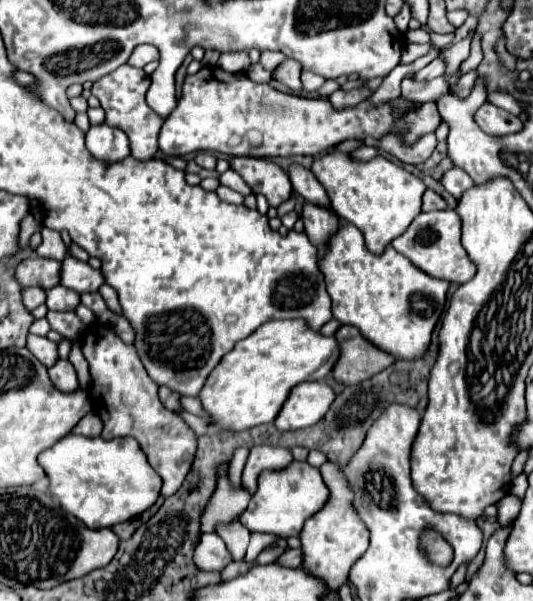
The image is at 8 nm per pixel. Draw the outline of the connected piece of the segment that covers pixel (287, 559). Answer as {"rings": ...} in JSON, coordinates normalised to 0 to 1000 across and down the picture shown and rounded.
{"rings":[[[555,912],[555,915],[537,915],[537,918],[522,928],[522,938],[540,942],[540,945],[559,945],[559,942],[567,942],[567,915],[563,915],[563,912]]]}

